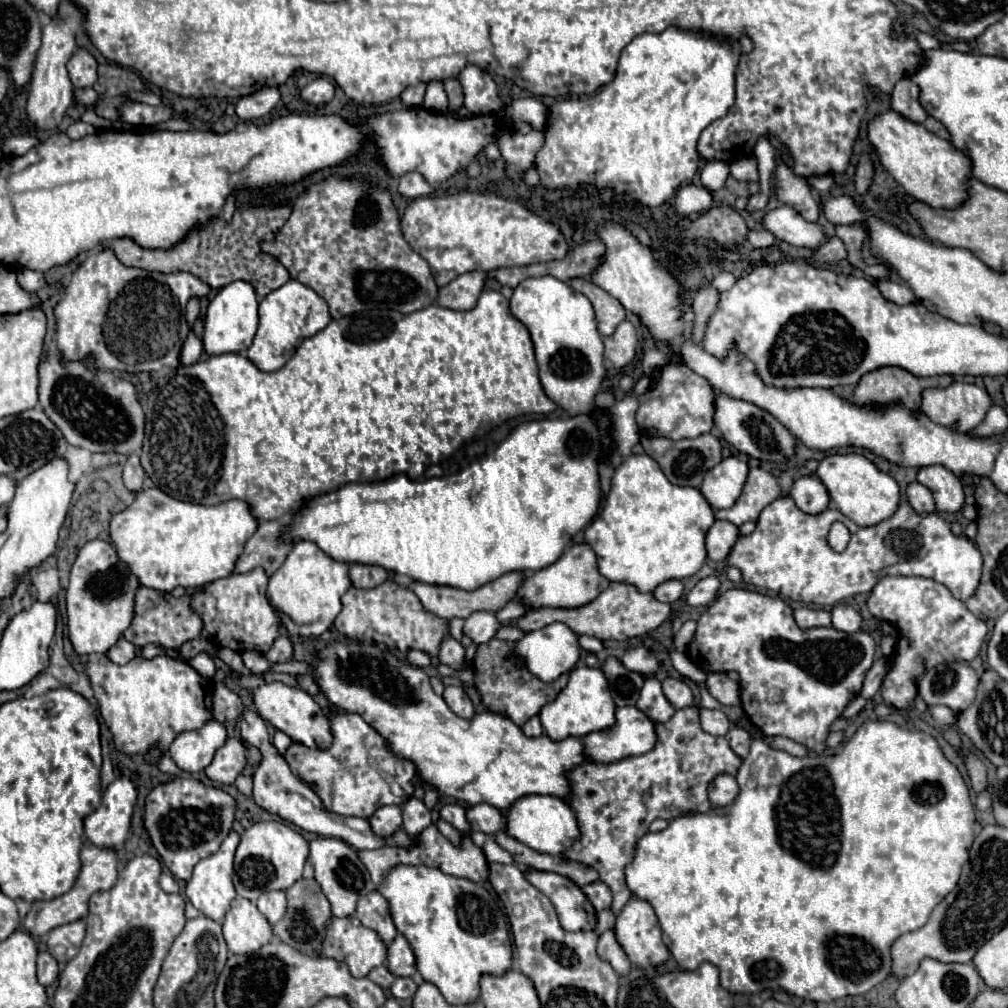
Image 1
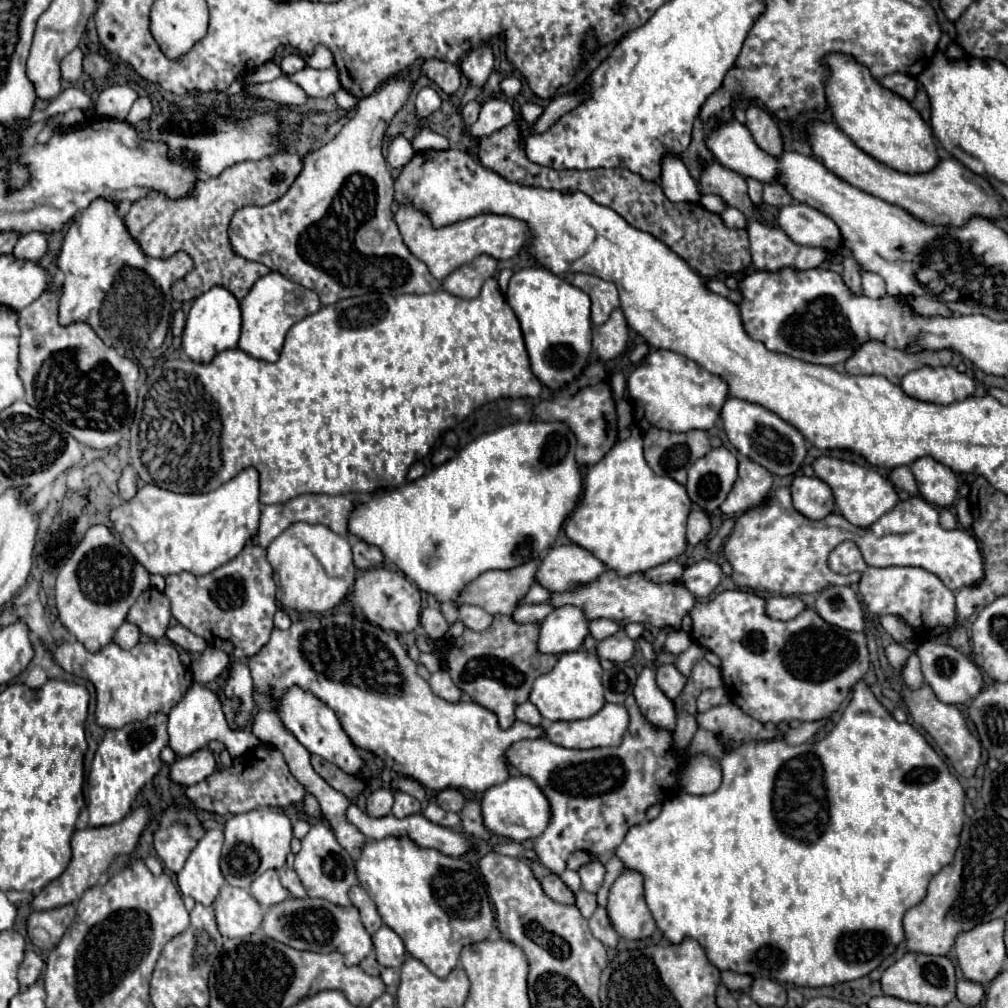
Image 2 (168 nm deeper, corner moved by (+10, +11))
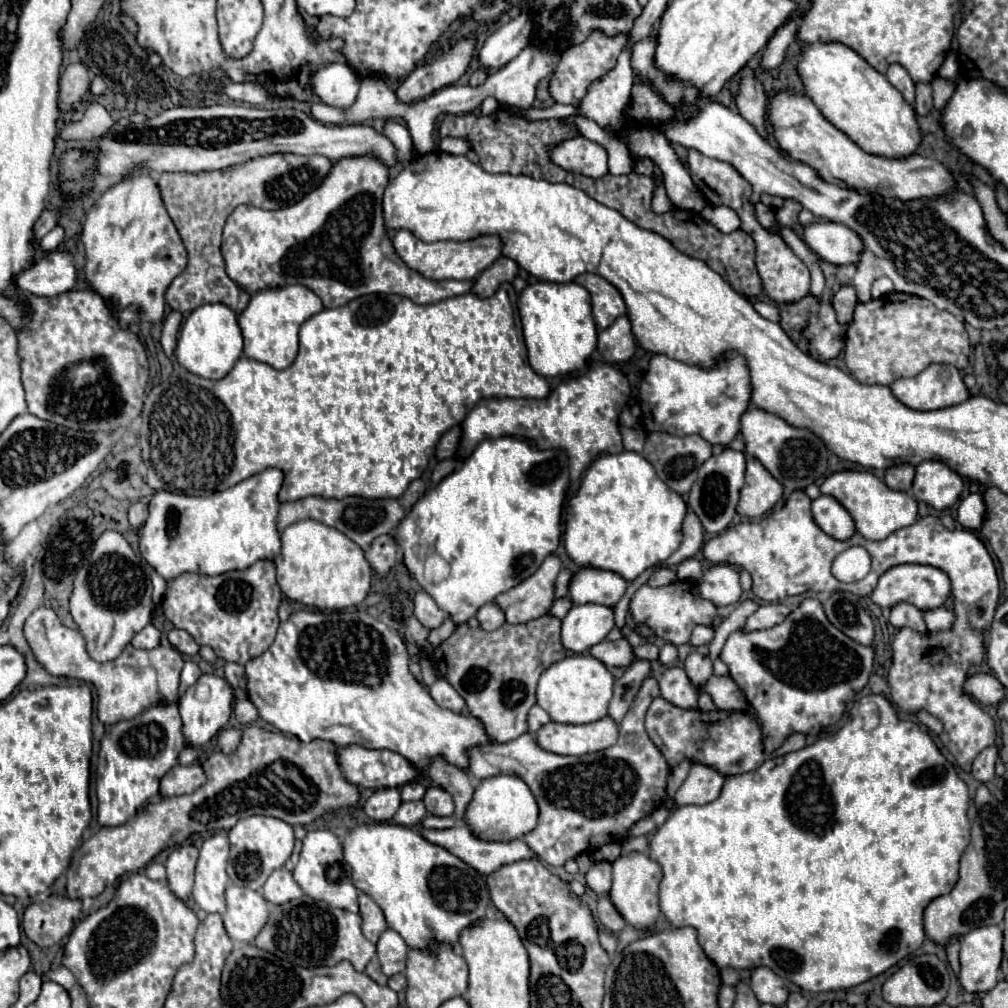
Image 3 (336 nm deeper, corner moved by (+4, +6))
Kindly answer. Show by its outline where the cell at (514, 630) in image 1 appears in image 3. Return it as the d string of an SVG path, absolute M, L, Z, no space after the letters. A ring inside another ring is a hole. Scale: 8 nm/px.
M564 596L564 598L554 600L554 604L552 604L552 608L550 608L550 614L556 616L556 618L564 618L570 608L572 608L572 600L570 600L568 596Z

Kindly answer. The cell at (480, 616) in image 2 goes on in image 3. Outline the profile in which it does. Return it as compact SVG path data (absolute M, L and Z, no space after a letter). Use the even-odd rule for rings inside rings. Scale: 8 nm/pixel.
M494 602L484 604L484 606L478 610L476 618L478 618L478 622L480 622L480 626L482 626L484 630L498 630L498 628L506 622L502 608L498 608L498 604L494 604Z

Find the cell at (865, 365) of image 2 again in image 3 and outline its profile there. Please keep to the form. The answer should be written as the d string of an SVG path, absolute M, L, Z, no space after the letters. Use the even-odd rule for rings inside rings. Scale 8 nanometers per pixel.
M892 292L854 308L844 352L846 366L858 382L890 386L898 378L916 376L934 362L952 364L958 370L964 370L968 366L970 342L964 322L954 314L936 308L930 300Z

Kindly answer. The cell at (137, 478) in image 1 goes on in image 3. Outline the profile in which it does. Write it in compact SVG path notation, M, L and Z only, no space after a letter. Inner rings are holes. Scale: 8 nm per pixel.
M136 502L130 506L130 512L128 512L128 518L130 518L130 524L132 528L138 532L142 528L142 524L146 522L146 516L148 516L148 506L142 504L142 502Z

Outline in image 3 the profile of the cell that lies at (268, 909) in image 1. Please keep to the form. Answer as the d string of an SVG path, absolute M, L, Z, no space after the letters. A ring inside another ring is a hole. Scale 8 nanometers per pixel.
M278 868L270 874L262 888L262 896L272 904L284 904L298 896L302 896L302 888L292 878L292 872L286 868Z

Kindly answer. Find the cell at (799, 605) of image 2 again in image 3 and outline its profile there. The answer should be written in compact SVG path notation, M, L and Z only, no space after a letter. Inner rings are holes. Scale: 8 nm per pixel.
M762 604L750 618L746 618L742 632L772 628L780 624L788 614L790 614L790 608L786 604Z

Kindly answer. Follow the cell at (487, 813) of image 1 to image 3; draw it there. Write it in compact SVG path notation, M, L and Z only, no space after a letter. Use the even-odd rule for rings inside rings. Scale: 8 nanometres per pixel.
M438 786L426 788L422 802L426 804L428 814L434 814L434 816L452 816L454 814L452 796L444 788L438 788Z

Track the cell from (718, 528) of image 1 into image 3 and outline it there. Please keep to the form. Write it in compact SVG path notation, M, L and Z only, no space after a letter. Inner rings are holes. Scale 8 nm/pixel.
M690 510L686 514L686 520L682 522L682 546L664 562L666 566L676 566L686 558L692 558L704 544L704 530L698 520L698 516Z

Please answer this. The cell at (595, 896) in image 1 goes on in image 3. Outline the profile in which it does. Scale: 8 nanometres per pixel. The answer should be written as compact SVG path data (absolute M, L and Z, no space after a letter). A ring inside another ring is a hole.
M596 862L586 874L586 886L596 892L598 896L606 896L612 886L612 864L610 862Z

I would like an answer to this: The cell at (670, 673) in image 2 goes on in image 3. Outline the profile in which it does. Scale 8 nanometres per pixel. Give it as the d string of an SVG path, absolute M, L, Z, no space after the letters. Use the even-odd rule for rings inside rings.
M678 666L666 668L664 674L658 678L660 696L678 708L696 708L698 706L698 692L690 684L686 672Z

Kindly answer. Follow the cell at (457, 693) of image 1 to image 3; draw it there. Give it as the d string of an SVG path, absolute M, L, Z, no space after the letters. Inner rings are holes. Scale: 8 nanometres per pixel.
M438 678L432 686L430 686L430 696L434 698L434 702L442 708L448 708L452 712L462 712L466 702L462 700L462 696L444 680L444 678Z

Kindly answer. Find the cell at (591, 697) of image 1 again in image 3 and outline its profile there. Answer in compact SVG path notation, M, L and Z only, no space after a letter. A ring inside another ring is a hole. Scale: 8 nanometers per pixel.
M586 654L566 656L560 662L554 662L538 680L538 704L550 714L554 722L564 724L588 724L606 716L608 702L612 698L614 676L606 670L600 660L594 660Z

